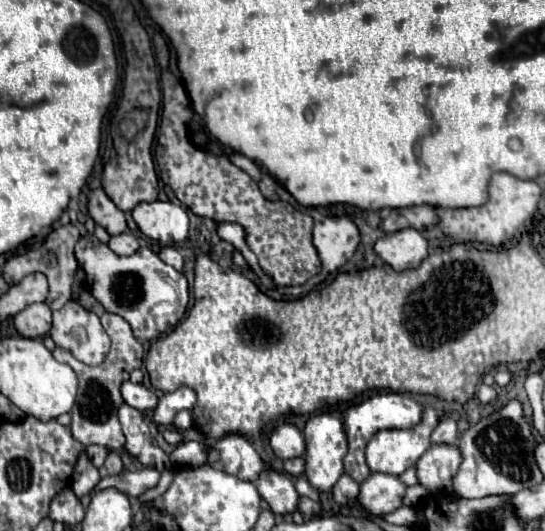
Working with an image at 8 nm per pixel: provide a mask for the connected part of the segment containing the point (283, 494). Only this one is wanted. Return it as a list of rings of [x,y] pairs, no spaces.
[[[275,469],[261,471],[261,475],[251,483],[259,491],[261,499],[265,499],[269,503],[273,513],[283,515],[283,513],[293,513],[297,509],[299,493],[295,491],[295,485],[287,475],[277,473]]]

